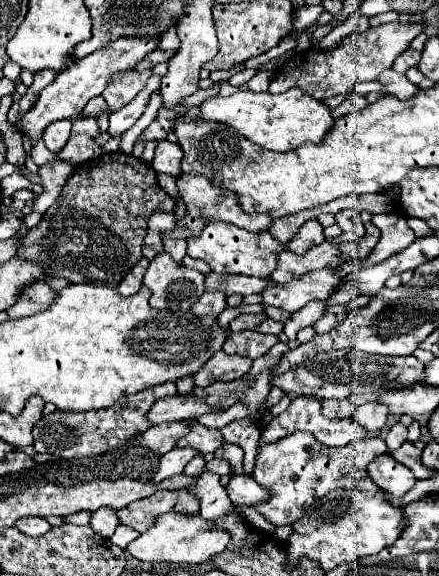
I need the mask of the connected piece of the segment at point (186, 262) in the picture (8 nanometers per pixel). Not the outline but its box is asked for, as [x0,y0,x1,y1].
[182,255,211,275]

